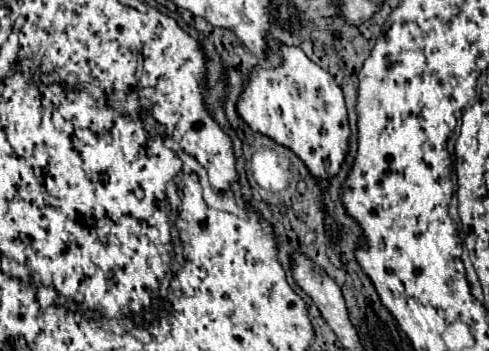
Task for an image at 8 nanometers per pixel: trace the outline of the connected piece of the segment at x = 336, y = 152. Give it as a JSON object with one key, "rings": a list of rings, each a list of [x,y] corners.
{"rings":[[[283,46],[281,52],[281,66],[273,70],[257,66],[251,72],[237,110],[255,132],[293,150],[317,180],[327,182],[329,176],[339,172],[349,148],[349,120],[343,92],[333,76],[311,62],[301,48]]]}

